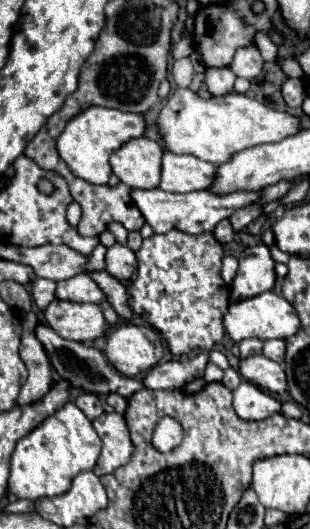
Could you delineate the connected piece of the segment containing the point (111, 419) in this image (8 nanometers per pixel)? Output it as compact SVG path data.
M117 412L101 414L93 420L93 428L103 442L103 450L93 472L97 476L103 476L127 464L127 460L131 458L131 438L125 418Z

